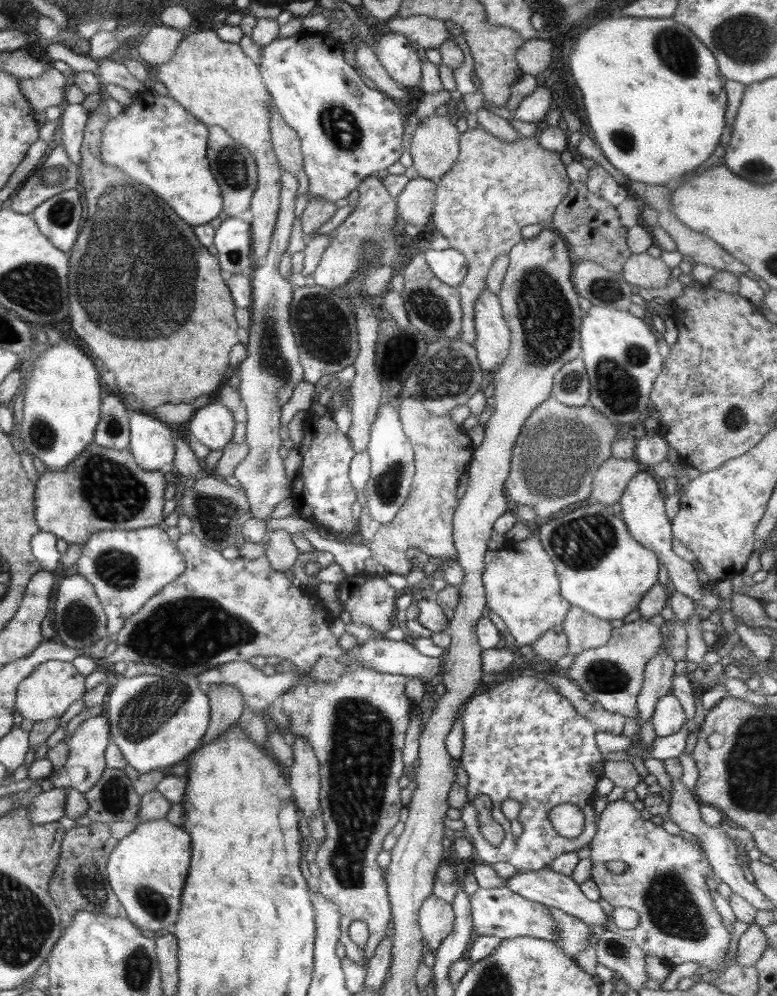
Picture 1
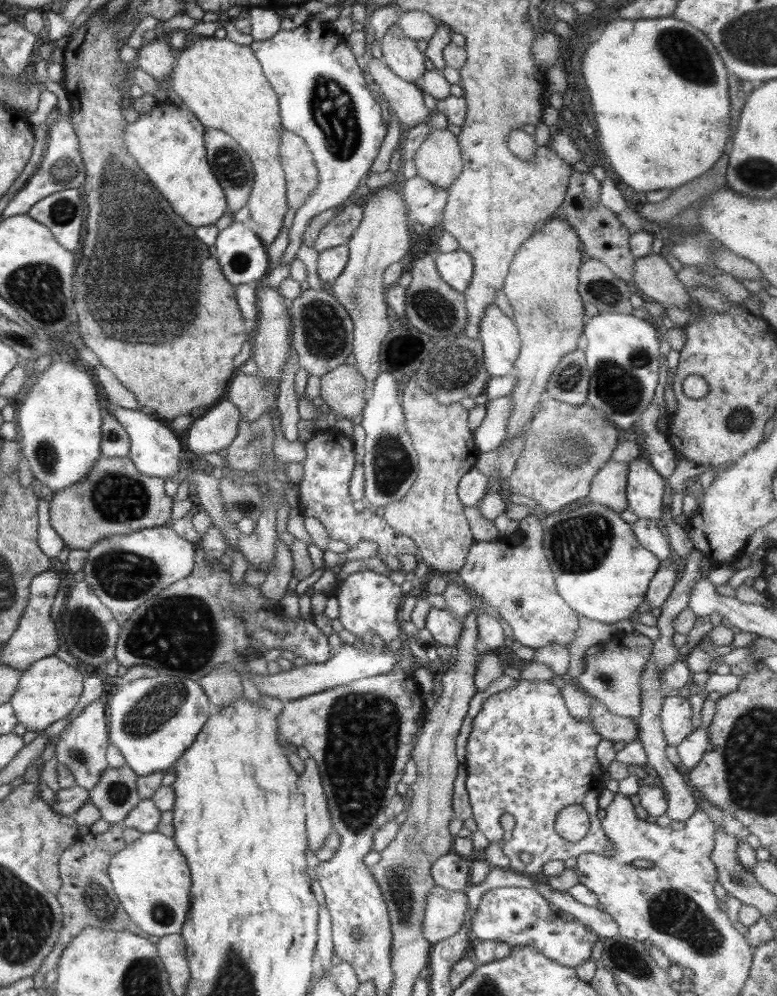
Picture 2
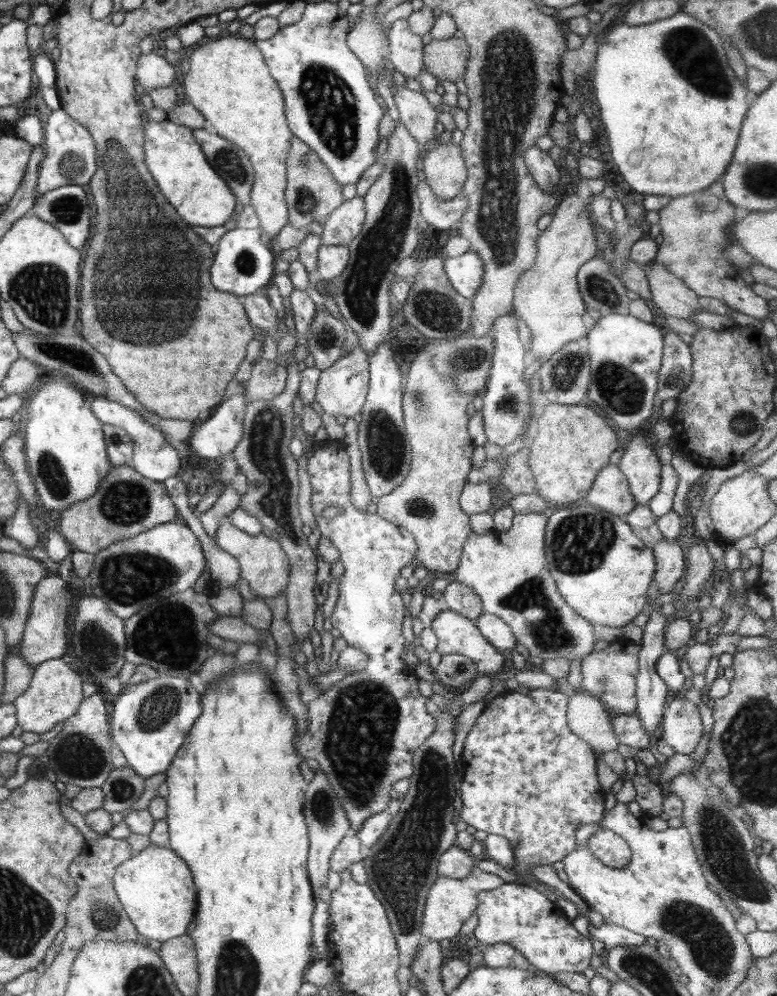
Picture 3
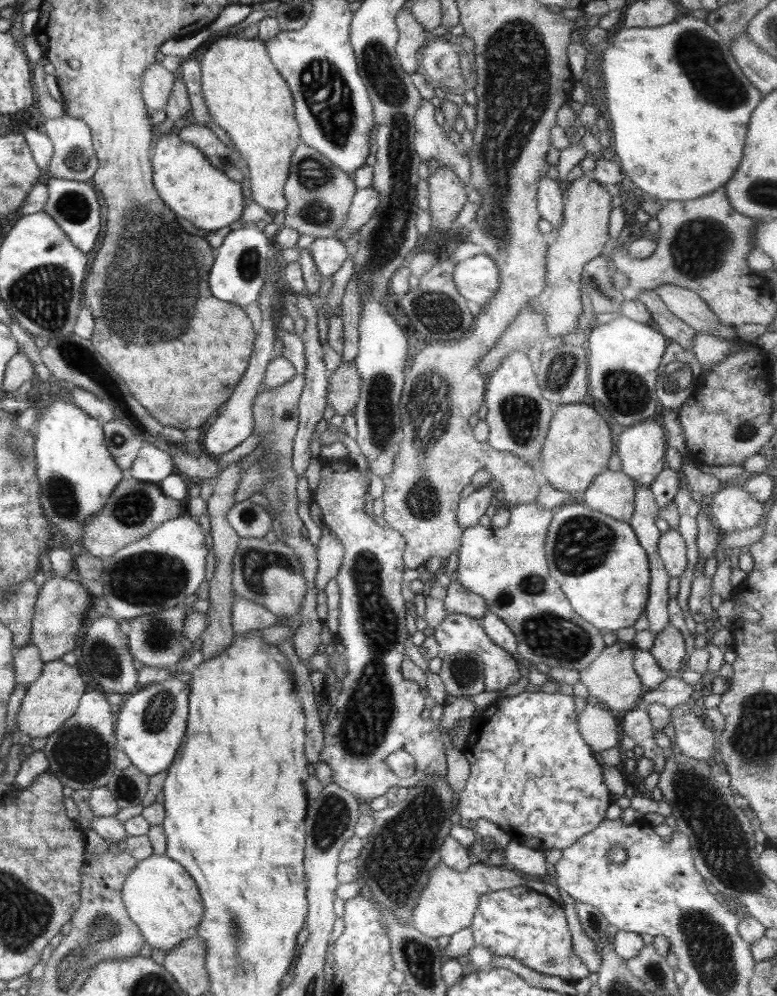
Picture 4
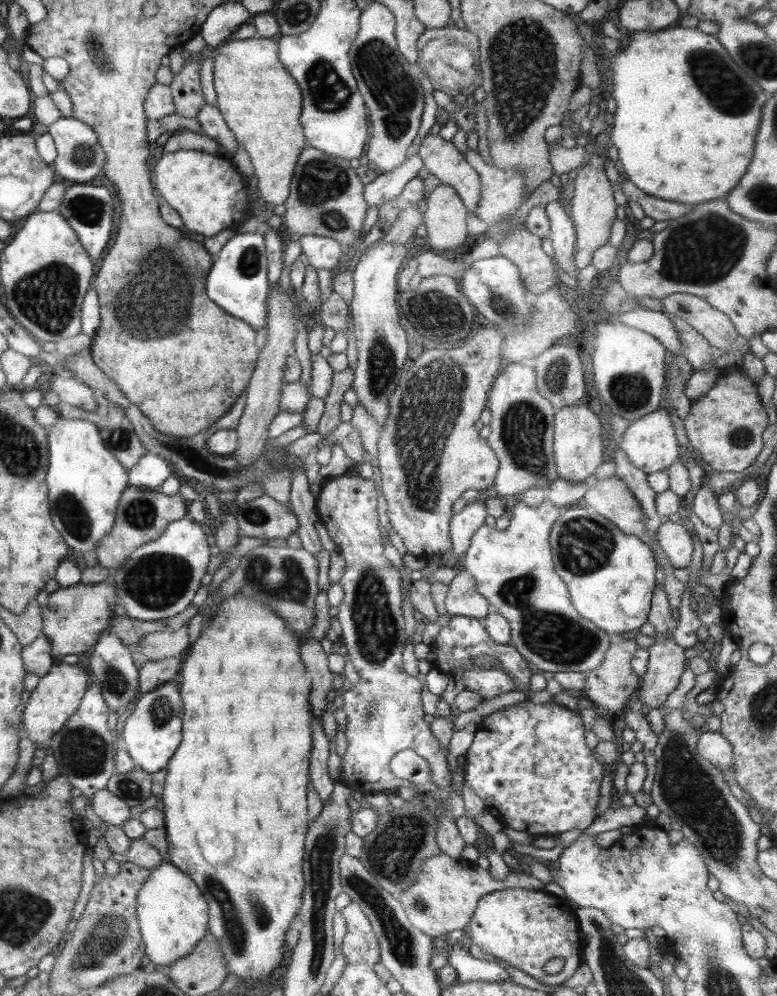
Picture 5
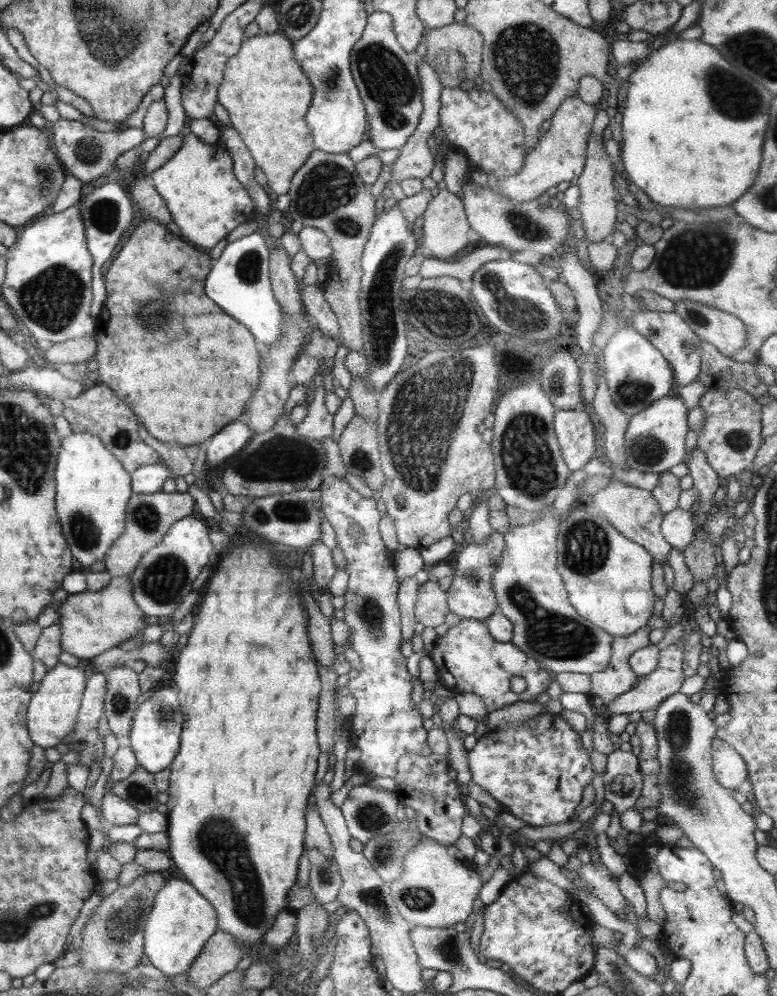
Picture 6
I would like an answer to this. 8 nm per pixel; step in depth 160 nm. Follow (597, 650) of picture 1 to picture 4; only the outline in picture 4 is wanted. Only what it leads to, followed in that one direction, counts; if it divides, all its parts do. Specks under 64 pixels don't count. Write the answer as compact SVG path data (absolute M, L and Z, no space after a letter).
M620 641L611 646L605 645L598 658L595 658L584 670L579 671L579 681L588 689L589 699L610 711L629 711L634 708L640 696L646 691L633 667L636 649L638 647L635 644Z

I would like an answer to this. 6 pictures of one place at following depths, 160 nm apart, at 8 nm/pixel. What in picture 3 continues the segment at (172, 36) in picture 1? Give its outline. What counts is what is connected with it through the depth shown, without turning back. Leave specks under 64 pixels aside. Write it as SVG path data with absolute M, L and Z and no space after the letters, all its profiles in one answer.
M159 48L147 55L141 54L137 60L136 80L139 82L139 91L144 88L170 87L175 85L174 65L164 59Z

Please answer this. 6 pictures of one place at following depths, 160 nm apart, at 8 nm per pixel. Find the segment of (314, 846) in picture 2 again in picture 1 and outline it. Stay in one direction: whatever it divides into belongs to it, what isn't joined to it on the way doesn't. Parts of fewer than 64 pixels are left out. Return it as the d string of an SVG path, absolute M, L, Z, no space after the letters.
M296 736L296 742L292 746L293 765L286 769L287 781L294 791L296 798L295 806L304 813L304 820L310 817L316 817L316 811L320 810L319 793L320 793L320 775L319 760L314 754L313 748L303 736Z

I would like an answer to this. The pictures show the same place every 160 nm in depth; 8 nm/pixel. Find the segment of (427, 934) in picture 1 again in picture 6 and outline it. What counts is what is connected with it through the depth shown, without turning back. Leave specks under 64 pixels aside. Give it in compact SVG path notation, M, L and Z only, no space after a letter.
M424 837L404 858L404 872L390 884L390 892L400 914L410 923L424 928L452 928L456 922L465 922L472 913L474 898L482 888L480 872L473 860L465 858L454 846L444 846Z

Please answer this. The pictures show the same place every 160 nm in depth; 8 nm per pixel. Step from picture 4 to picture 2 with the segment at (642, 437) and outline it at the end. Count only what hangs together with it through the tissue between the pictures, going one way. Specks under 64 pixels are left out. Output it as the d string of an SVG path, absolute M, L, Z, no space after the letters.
M641 457L632 460L628 463L627 508L639 519L660 520L665 481L648 460Z

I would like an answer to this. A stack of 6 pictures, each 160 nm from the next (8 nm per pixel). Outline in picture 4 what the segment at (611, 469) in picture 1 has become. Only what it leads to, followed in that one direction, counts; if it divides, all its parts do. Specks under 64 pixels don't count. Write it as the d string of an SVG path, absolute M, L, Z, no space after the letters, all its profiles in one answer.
M607 469L584 491L584 505L622 522L630 522L635 509L635 482L624 472Z

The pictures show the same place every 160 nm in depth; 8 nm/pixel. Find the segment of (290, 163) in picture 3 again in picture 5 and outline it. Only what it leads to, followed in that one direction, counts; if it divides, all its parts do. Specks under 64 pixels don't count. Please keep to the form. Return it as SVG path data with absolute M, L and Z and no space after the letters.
M306 144L296 163L289 197L284 203L283 224L286 224L290 234L330 237L340 242L343 248L354 245L361 236L368 207L364 200L364 187L349 160L326 154Z

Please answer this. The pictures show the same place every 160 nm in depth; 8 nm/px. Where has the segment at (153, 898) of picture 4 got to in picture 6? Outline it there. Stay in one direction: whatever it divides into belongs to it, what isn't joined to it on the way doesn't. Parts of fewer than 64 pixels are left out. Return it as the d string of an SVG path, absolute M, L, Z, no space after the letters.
M170 878L166 880L165 885L158 891L152 910L147 916L147 922L144 926L143 951L148 960L152 962L151 966L160 970L166 979L184 975L191 967L191 964L200 954L202 947L217 932L218 919L214 907L204 898L186 879Z

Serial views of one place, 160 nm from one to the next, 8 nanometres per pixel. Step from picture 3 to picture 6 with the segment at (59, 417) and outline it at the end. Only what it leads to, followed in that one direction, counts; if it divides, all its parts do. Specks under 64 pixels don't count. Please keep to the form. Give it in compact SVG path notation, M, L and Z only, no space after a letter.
M73 432L61 439L55 468L55 502L60 526L72 556L82 566L105 560L108 549L124 532L128 501L132 496L131 474L89 432Z

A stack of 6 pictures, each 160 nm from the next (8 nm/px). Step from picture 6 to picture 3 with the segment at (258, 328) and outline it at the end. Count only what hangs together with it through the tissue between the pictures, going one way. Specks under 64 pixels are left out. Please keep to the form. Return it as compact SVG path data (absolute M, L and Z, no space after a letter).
M236 227L227 230L226 233L216 243L214 250L210 276L212 286L216 290L232 293L238 296L248 296L254 294L256 290L265 288L271 283L271 278L275 274L274 265L276 255L271 252L260 239L261 229L248 229Z

